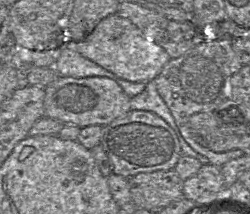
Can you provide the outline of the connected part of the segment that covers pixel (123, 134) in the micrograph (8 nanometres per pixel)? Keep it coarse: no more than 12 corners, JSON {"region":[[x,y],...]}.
{"region":[[130,110],[103,128],[112,171],[126,179],[174,170],[170,125]]}

